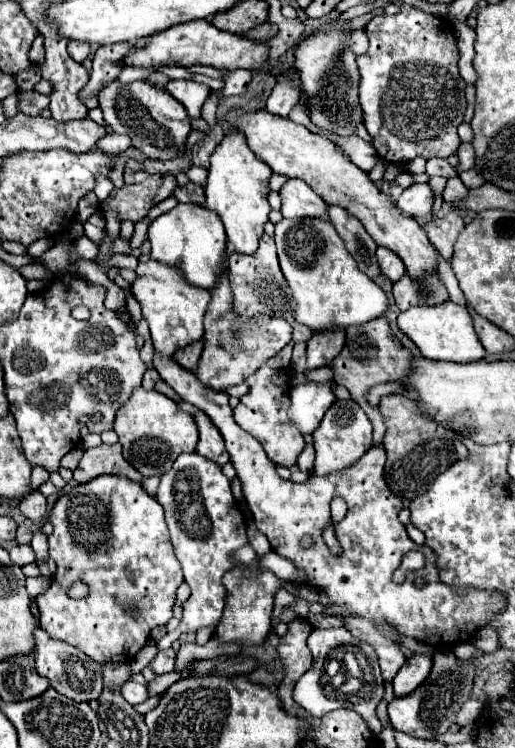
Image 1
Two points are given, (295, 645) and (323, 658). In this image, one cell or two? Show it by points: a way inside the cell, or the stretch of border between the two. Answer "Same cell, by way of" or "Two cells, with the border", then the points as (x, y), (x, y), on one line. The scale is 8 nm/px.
Two cells, with the border (307, 715), (307, 711), (294, 701), (293, 690), (300, 677), (310, 669), (313, 663), (313, 657), (310, 648), (307, 646), (307, 640), (314, 626)

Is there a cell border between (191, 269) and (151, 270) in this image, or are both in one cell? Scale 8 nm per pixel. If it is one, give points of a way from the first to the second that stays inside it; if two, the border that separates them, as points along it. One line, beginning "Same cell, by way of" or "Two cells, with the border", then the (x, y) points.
Two cells, with the border (149, 259), (162, 262), (165, 266), (176, 267), (190, 285), (210, 290)

